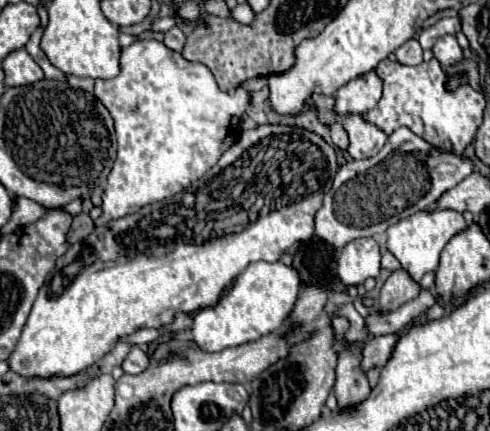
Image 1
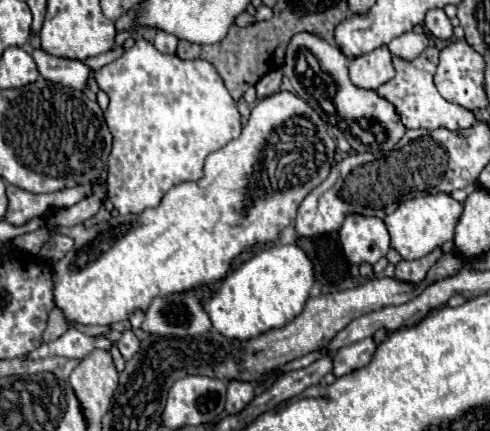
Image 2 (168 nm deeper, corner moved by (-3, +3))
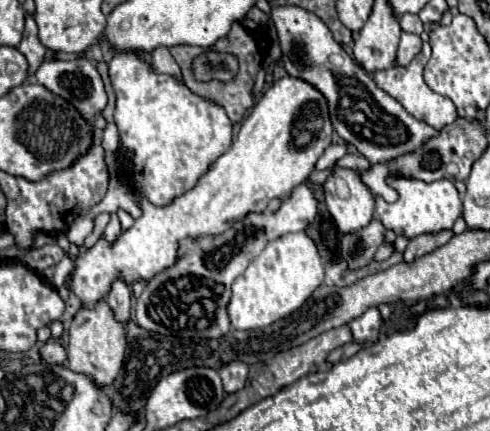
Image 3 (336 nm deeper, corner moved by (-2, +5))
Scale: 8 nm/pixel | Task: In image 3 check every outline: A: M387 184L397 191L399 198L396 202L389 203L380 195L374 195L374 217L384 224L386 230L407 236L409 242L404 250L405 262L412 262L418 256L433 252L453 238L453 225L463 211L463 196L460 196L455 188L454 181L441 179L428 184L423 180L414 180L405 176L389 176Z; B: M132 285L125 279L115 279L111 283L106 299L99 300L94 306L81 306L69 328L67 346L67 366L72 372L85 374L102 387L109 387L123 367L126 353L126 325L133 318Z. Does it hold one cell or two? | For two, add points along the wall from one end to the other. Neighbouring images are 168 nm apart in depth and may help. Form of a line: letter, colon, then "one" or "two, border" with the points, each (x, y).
A: two, border (451, 229), (434, 231), (431, 234), (420, 234), (409, 239)
B: two, border (106, 299), (114, 317), (124, 324)

